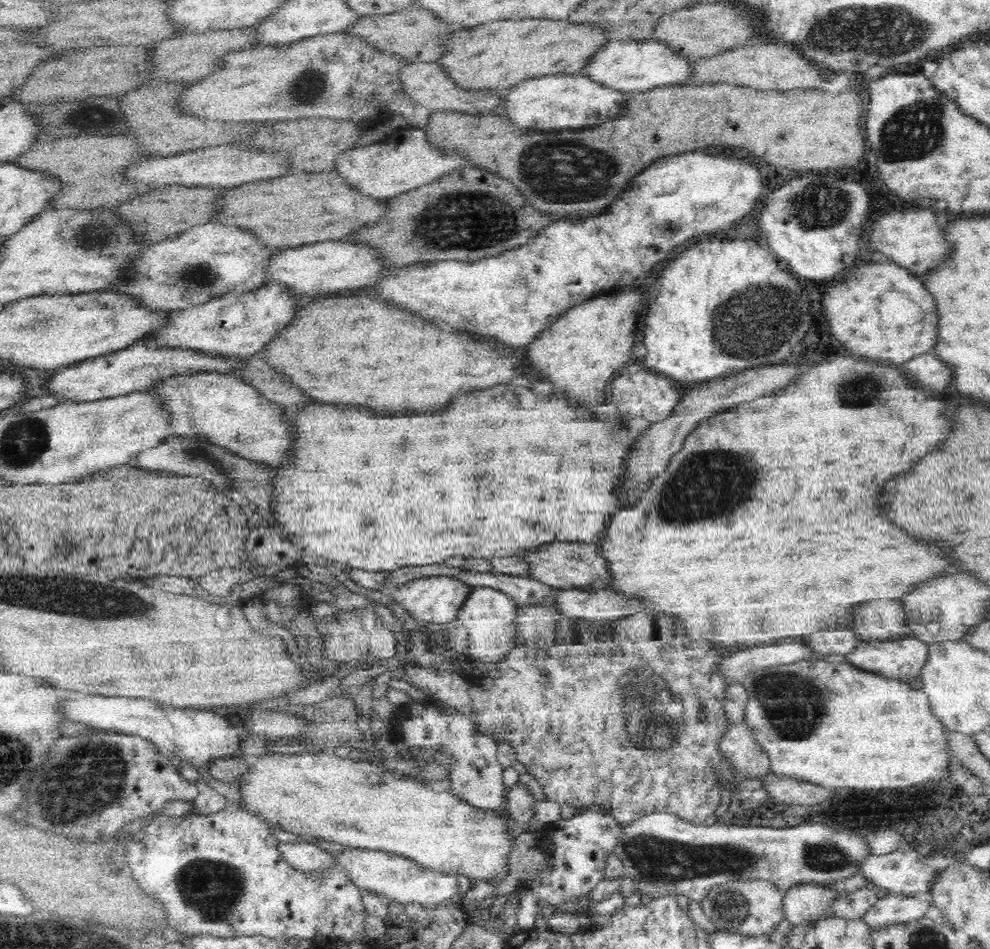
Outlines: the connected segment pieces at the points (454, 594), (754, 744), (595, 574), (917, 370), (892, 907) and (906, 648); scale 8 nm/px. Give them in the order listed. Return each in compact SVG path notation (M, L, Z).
M428 575L409 580L393 590L393 600L400 604L410 616L420 623L450 622L457 617L464 602L472 594L473 586L452 575Z
M748 721L734 723L720 740L720 749L732 767L744 771L744 778L759 777L770 771L770 757L764 745L760 745L756 730Z
M554 542L540 550L526 552L524 559L530 561L530 577L561 589L584 591L610 589L614 584L614 573L608 559L594 552L594 546L580 546L578 542Z
M924 354L916 356L908 362L904 362L900 367L908 375L914 376L920 387L924 390L943 390L944 388L953 387L955 382L956 371L948 362L938 358L938 354Z
M889 894L882 898L872 909L862 916L867 924L880 929L890 924L902 924L925 918L932 904L914 897Z
M916 637L892 641L868 641L850 655L845 662L879 675L912 682L920 675L930 656L930 644Z

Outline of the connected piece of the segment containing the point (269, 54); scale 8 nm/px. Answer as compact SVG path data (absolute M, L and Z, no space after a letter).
M331 33L308 37L302 40L280 44L255 45L230 54L228 66L206 78L196 81L196 86L192 86L184 100L184 106L188 112L196 116L206 116L206 118L220 118L220 120L288 120L299 118L312 118L312 116L330 117L334 119L344 119L351 121L366 120L366 118L378 118L384 112L395 115L402 115L408 124L416 127L426 127L428 120L433 113L428 106L414 101L414 97L406 91L404 81L400 78L400 70L408 64L406 60L398 54L382 52L378 47L370 45L362 36L352 36L345 33Z

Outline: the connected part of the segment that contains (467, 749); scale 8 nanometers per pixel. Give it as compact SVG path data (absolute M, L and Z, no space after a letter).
M432 700L427 704L420 703L412 704L412 706L408 706L408 708L402 708L402 712L398 712L398 714L404 714L404 722L400 724L400 726L404 726L404 732L398 732L396 729L396 733L408 743L408 745L416 745L420 747L434 747L437 749L438 747L450 747L450 751L452 751L452 755L456 757L456 764L452 766L452 770L450 770L450 777L452 777L452 782L450 782L450 790L460 799L464 799L464 801L470 803L470 805L474 805L476 807L482 807L484 809L494 809L494 810L503 810L503 805L506 803L506 794L510 788L506 788L504 786L504 768L502 768L502 764L498 762L498 745L499 742L491 736L481 734L470 734L470 730L468 730L468 717L462 716L462 713L456 714L456 712L452 712L452 710L442 710L441 703L433 703Z

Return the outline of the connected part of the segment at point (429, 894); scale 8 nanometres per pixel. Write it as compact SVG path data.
M346 847L346 850L338 854L337 858L341 868L347 868L346 872L360 889L384 895L390 903L416 902L425 907L436 907L447 901L457 900L458 890L460 890L458 875L420 867L416 861L406 856L388 851Z

